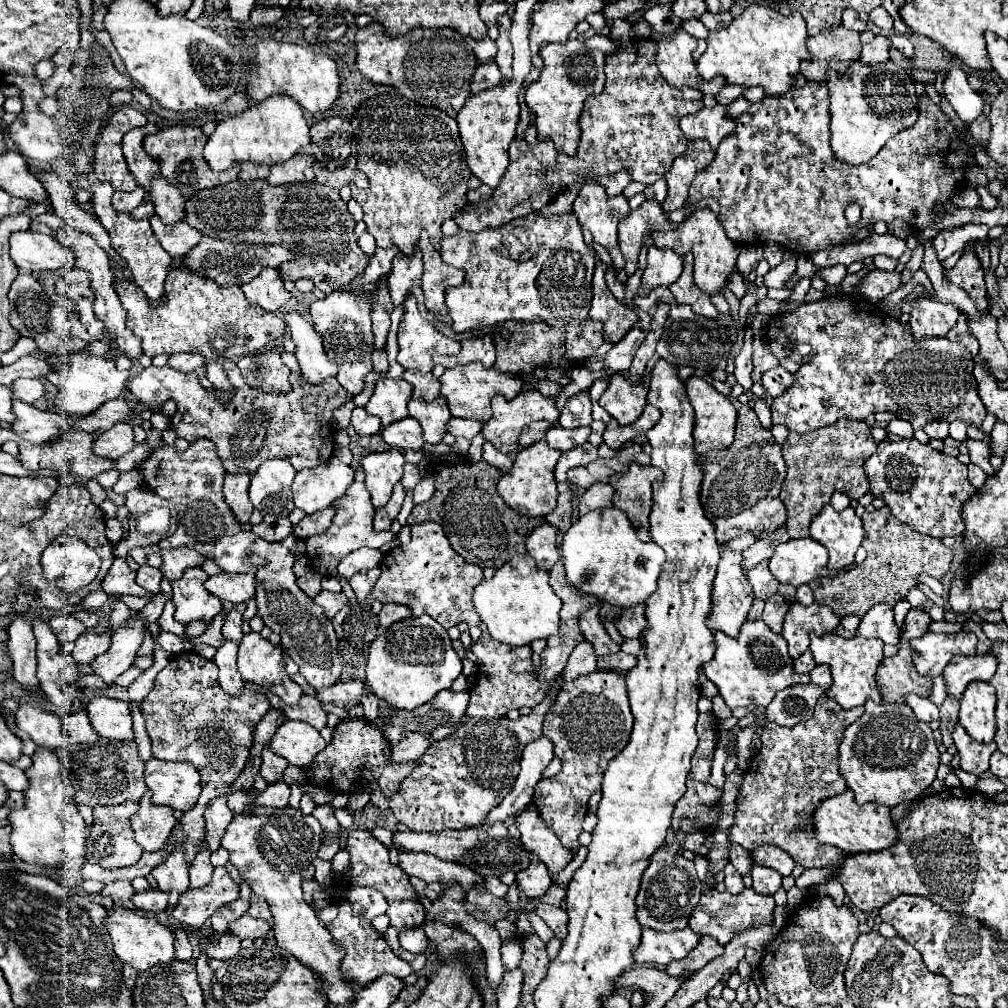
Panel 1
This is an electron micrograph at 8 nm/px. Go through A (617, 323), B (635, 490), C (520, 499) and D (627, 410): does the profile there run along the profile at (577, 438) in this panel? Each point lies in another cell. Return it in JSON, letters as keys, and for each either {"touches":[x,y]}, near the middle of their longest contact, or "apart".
{"A":"apart","B":"apart","C":{"touches":[551,446]},"D":"apart"}

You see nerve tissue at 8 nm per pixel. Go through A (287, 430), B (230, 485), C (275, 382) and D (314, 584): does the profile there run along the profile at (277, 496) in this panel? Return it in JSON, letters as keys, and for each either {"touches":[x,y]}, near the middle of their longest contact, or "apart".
{"A":{"touches":[277,458]},"B":{"touches":[247,492]},"C":"apart","D":"apart"}

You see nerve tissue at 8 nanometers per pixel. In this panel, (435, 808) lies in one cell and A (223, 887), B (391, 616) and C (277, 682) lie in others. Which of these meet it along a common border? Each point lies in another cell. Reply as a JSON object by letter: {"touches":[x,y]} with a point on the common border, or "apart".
{"A":"apart","B":"apart","C":"apart"}

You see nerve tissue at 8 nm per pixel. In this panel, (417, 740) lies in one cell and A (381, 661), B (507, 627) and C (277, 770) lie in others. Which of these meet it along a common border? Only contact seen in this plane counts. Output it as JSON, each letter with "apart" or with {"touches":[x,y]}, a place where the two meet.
{"A":"apart","B":"apart","C":"apart"}

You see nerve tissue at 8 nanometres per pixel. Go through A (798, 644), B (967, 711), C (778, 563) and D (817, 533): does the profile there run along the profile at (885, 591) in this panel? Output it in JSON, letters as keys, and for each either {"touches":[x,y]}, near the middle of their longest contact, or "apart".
{"A":{"touches":[830,608]},"B":"apart","C":{"touches":[817,578]},"D":{"touches":[864,530]}}

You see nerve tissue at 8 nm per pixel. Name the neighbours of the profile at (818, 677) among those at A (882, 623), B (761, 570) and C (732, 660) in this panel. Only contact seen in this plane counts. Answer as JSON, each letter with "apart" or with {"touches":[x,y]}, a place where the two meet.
{"A":"apart","B":"apart","C":{"touches":[788,686]}}

